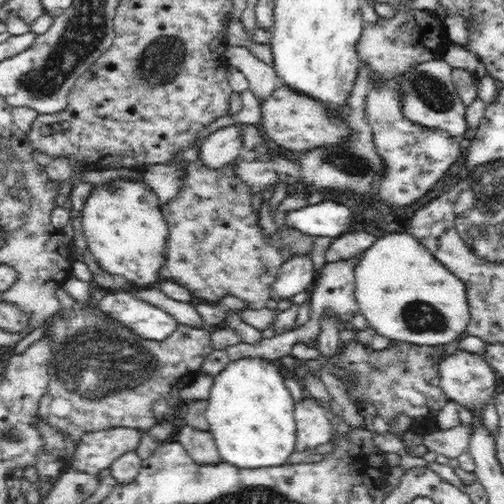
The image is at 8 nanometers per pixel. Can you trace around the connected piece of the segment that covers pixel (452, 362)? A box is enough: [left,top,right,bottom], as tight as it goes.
[438,351,495,415]

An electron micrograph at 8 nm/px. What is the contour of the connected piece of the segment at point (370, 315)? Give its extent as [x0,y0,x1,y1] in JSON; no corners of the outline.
[355,234,470,346]

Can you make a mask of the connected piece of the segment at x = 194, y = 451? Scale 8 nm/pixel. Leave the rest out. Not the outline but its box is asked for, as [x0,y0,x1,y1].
[173,425,224,465]

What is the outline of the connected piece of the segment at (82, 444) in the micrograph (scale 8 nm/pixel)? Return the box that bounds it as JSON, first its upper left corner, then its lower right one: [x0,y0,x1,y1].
[71,427,142,474]

